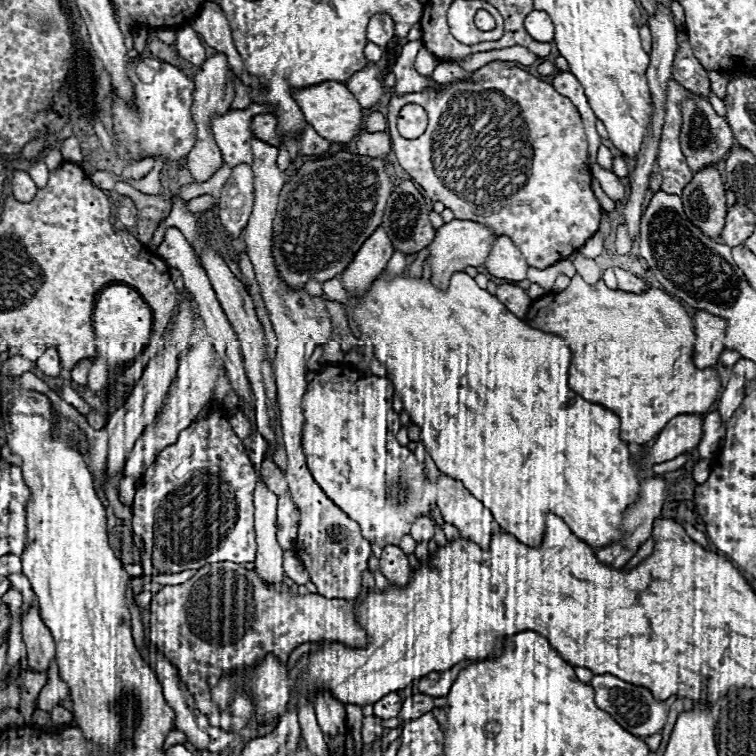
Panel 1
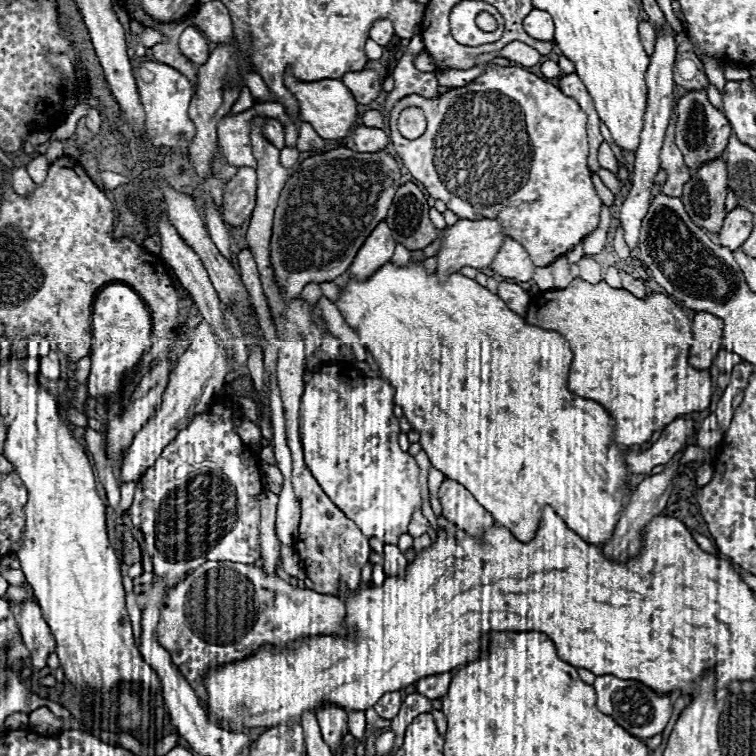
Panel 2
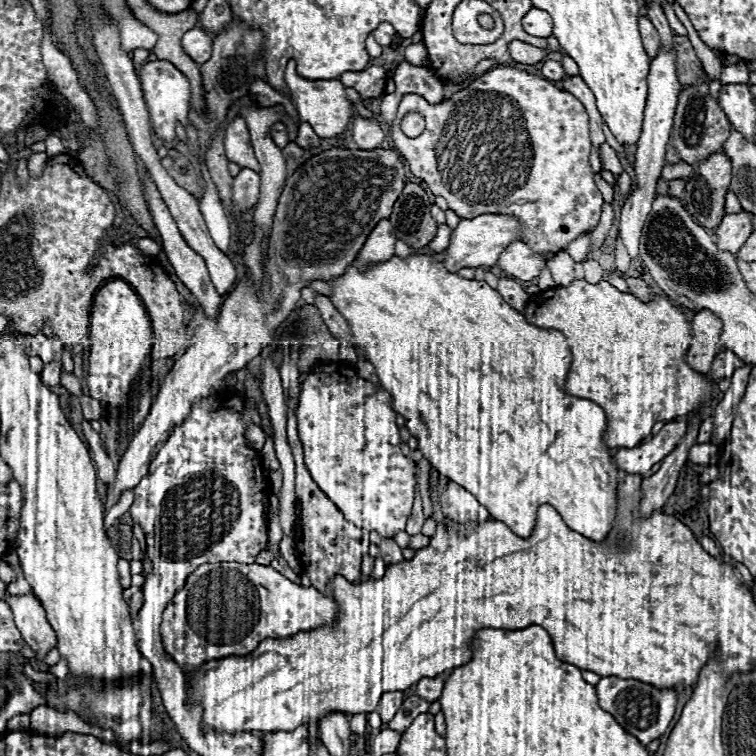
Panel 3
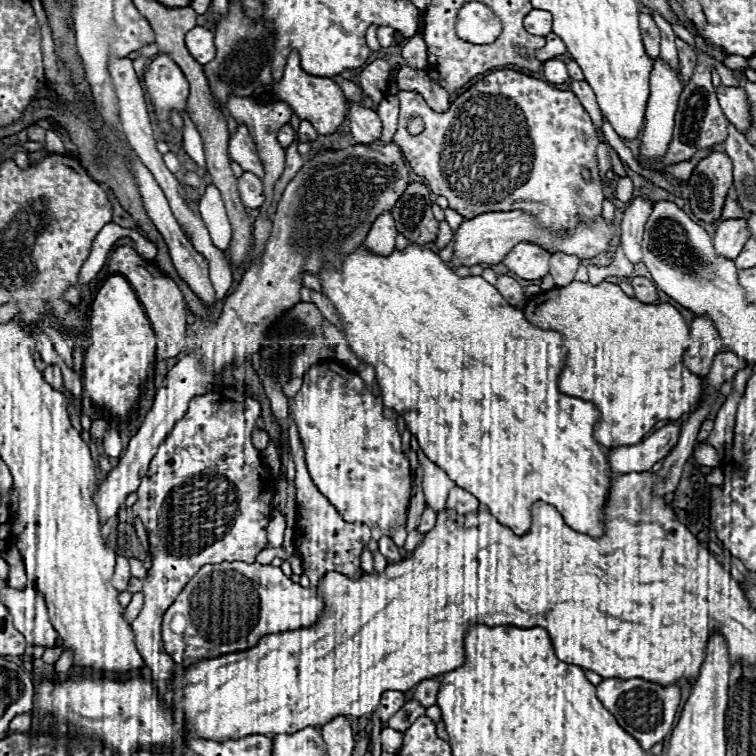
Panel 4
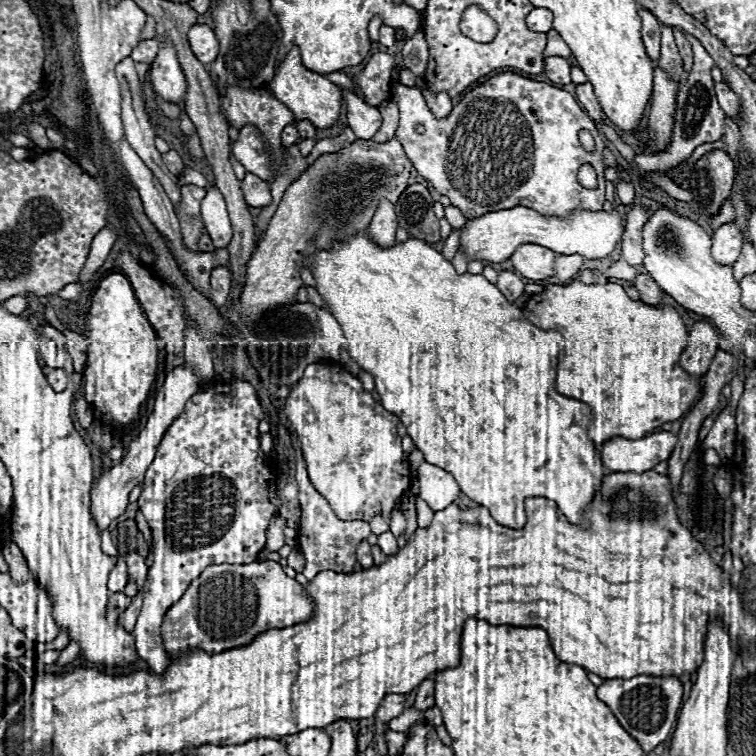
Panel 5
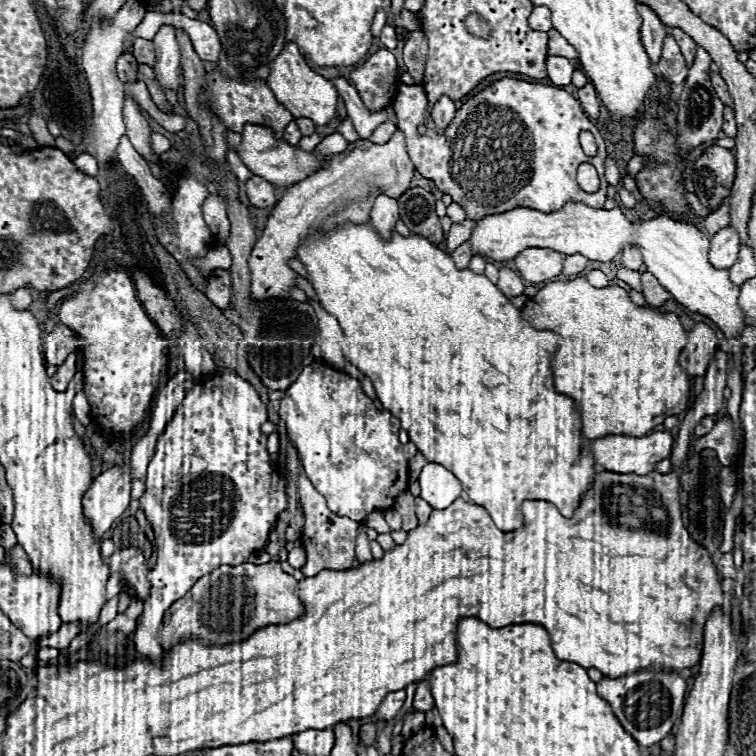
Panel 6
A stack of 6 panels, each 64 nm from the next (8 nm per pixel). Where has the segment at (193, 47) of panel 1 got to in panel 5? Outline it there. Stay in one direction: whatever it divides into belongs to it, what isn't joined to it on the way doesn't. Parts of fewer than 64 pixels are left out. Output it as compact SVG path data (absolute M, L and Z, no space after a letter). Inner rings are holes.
M194 24L188 32L188 42L194 52L194 56L202 64L210 64L218 56L218 40L214 36L214 30L206 24Z

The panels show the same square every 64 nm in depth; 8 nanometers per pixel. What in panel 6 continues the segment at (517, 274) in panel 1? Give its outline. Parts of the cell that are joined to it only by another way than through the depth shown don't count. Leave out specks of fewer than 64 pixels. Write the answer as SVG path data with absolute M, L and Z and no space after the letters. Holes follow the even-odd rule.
M526 248L514 258L514 262L522 278L534 284L550 280L562 270L562 254L550 248Z

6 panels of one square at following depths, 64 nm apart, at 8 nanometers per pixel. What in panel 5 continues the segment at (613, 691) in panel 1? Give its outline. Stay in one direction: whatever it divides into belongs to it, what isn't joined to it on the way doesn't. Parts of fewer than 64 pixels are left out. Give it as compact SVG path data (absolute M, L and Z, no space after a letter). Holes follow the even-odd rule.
M634 676L630 680L612 678L604 680L598 686L598 698L610 706L622 728L640 742L642 750L650 752L660 742L664 742L672 732L672 726L678 718L678 710L682 704L682 684L678 678L652 676Z

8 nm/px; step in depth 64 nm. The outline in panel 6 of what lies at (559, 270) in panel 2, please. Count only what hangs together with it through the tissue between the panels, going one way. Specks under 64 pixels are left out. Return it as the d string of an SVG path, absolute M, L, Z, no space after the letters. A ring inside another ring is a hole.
M570 254L564 256L562 260L562 274L570 276L570 274L578 274L588 266L588 258L584 258L582 254Z

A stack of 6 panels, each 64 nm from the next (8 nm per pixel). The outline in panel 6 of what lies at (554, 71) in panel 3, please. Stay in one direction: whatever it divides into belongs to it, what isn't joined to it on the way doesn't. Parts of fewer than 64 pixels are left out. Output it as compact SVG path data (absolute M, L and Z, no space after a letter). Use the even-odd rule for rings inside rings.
M548 56L548 60L546 60L546 70L548 70L548 78L550 78L556 86L566 86L566 84L572 82L574 66L570 64L568 58Z

